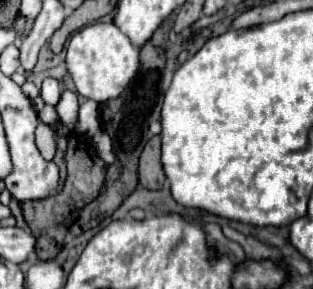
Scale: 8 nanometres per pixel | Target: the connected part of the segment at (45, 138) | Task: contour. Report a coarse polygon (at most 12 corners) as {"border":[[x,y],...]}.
{"border":[[41,123],[37,127],[37,149],[43,159],[55,155],[53,131]]}

